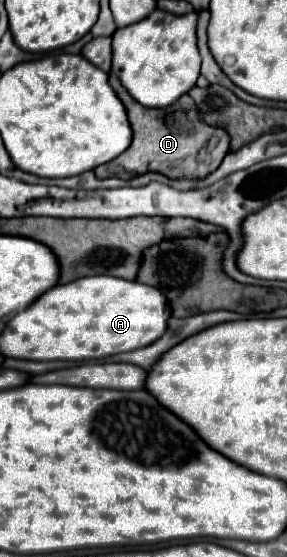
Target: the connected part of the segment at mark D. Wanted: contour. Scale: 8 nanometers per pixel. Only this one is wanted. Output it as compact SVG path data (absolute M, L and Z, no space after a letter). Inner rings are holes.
M113 72L109 74L109 84L115 90L115 94L119 96L119 100L123 102L123 106L127 108L133 138L129 148L121 156L113 158L109 164L95 168L97 178L111 178L111 176L131 178L131 176L145 174L151 170L161 172L169 178L181 178L181 176L205 178L207 174L217 170L217 166L229 152L229 134L223 128L213 128L213 126L205 124L199 118L197 106L189 94L181 96L169 108L155 110L155 108L145 108L145 106L137 104L137 100L133 100L133 96L129 96L127 88L117 80L117 76L113 76Z

